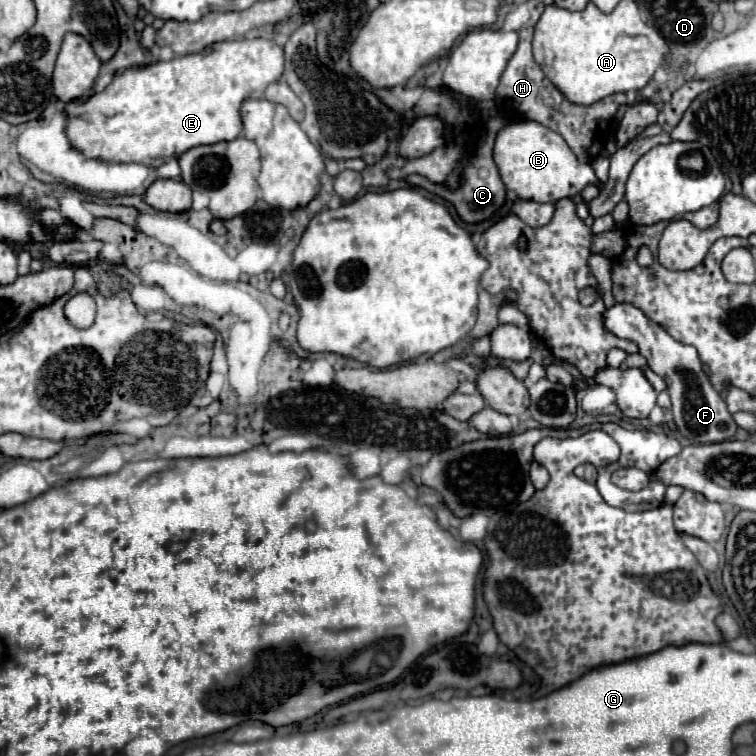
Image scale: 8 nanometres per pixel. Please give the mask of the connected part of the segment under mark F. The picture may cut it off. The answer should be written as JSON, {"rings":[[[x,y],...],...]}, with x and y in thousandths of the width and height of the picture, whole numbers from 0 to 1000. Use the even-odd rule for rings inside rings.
{"rings":[[[817,399],[810,407],[802,407],[796,421],[799,421],[799,434],[804,439],[810,439],[817,447],[839,452],[847,460],[847,468],[857,476],[857,484],[873,500],[878,500],[889,529],[892,561],[905,579],[910,579],[915,587],[944,587],[971,579],[976,563],[968,548],[963,545],[960,532],[944,516],[937,497],[931,495],[931,484],[926,481],[921,460],[894,452],[889,444],[884,444],[878,434],[873,434],[873,429],[857,423],[857,418],[852,418],[852,413],[847,413],[847,407],[836,402]]]}

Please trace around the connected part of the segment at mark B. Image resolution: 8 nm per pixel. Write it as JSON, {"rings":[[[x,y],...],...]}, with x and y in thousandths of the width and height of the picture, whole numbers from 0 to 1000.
{"rings":[[[701,159],[669,164],[659,175],[653,214],[669,249],[683,254],[690,265],[738,267],[743,262],[765,262],[775,243],[791,243],[796,249],[796,241],[788,235],[780,217],[767,217],[738,175]]]}

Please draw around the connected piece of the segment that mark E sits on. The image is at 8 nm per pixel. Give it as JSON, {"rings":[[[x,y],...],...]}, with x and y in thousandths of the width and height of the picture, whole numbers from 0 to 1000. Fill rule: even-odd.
{"rings":[[[323,50],[323,53],[299,53],[299,56],[286,56],[275,63],[270,63],[267,69],[259,69],[259,71],[246,71],[246,74],[230,74],[228,79],[220,79],[220,82],[204,82],[198,87],[180,87],[180,90],[169,90],[164,93],[159,101],[153,101],[148,106],[148,111],[140,114],[140,119],[119,127],[114,135],[90,135],[87,140],[87,148],[93,143],[93,151],[90,151],[90,167],[87,167],[87,175],[90,175],[90,183],[95,188],[95,193],[106,201],[111,201],[114,206],[122,206],[122,209],[135,209],[135,212],[143,212],[143,214],[183,214],[183,217],[190,217],[190,220],[198,220],[198,222],[206,222],[206,220],[214,220],[220,217],[222,212],[228,209],[238,209],[249,196],[257,196],[257,193],[275,193],[275,190],[286,190],[286,188],[294,188],[294,185],[310,185],[320,177],[320,159],[317,159],[317,138],[325,132],[325,130],[333,130],[333,132],[344,132],[349,127],[349,116],[354,116],[354,111],[370,106],[376,98],[376,63],[370,58],[365,58],[362,53],[352,53],[352,50]]]}

